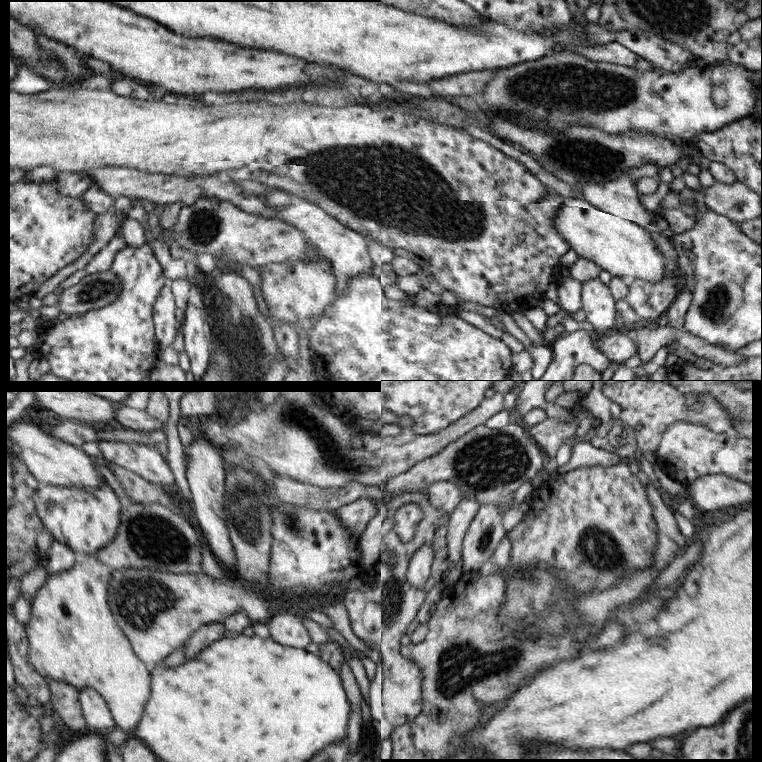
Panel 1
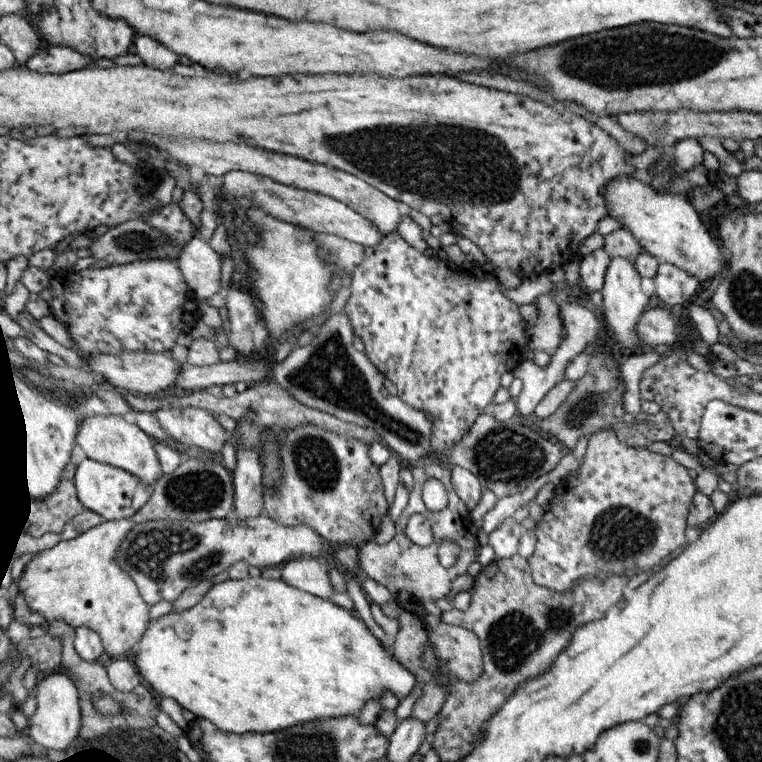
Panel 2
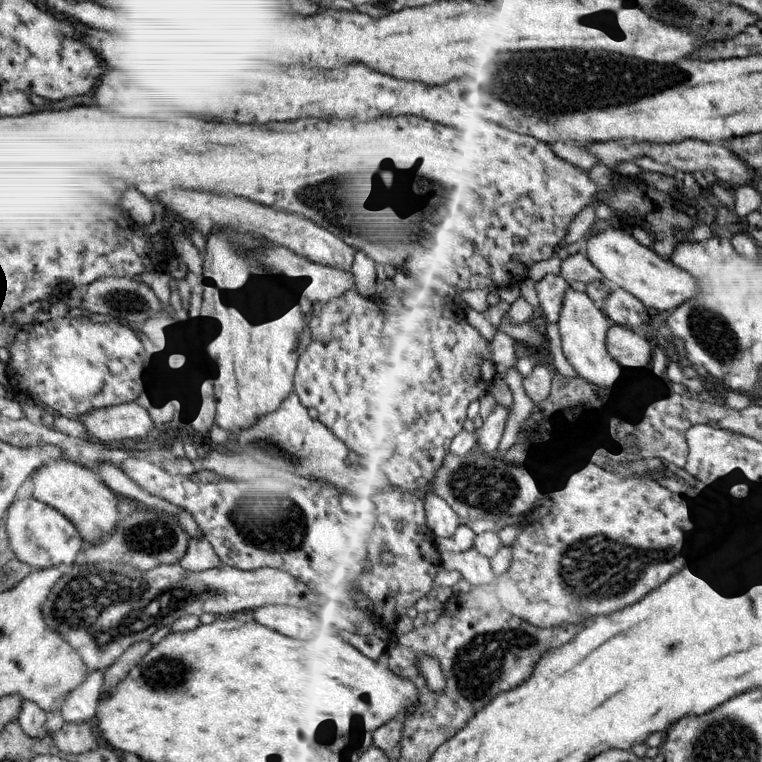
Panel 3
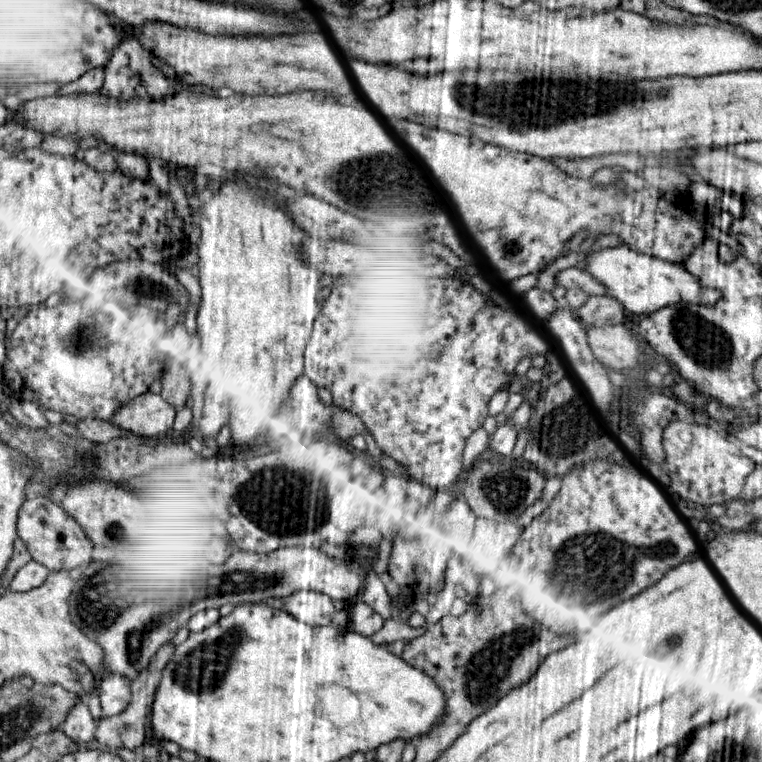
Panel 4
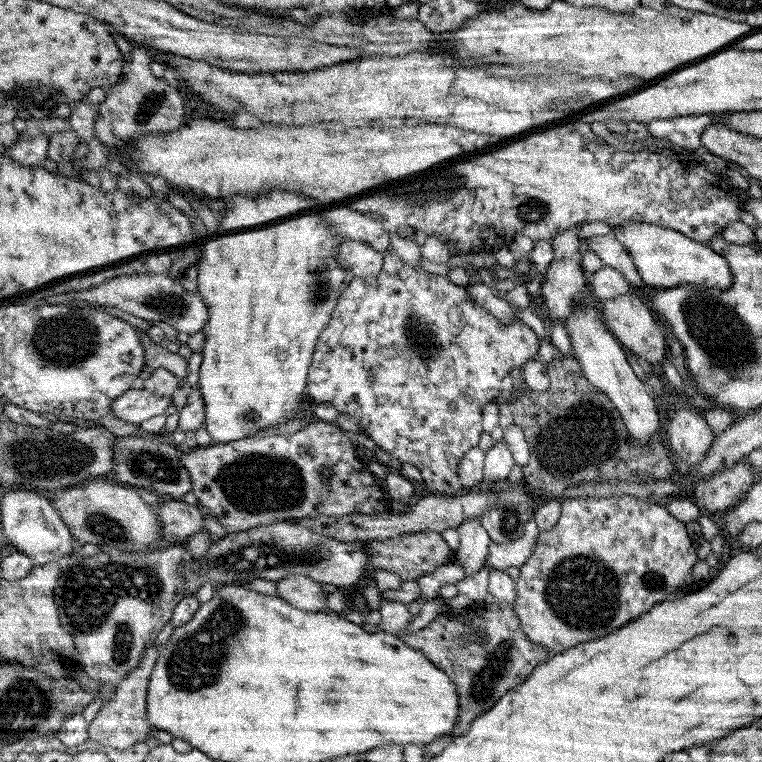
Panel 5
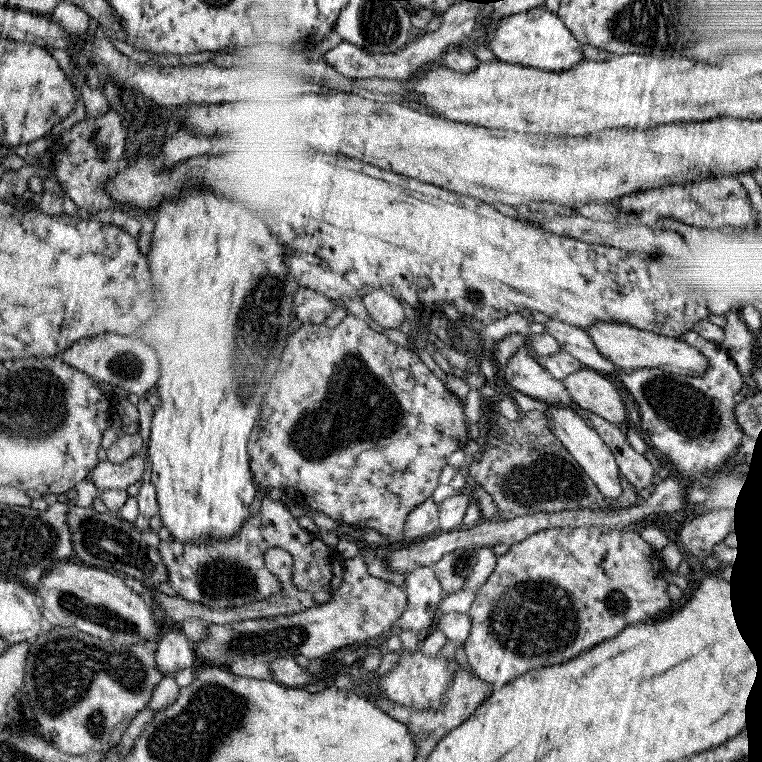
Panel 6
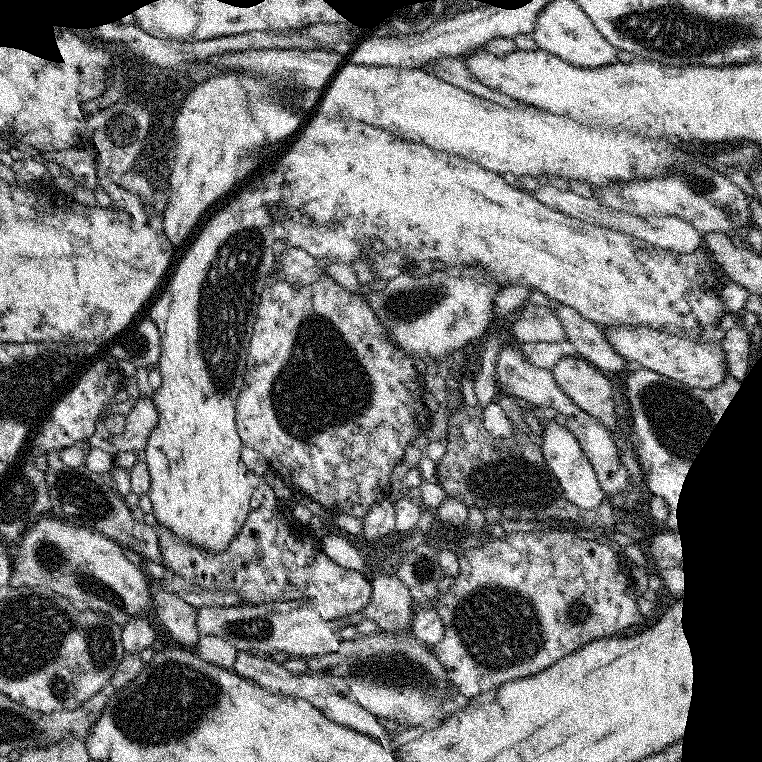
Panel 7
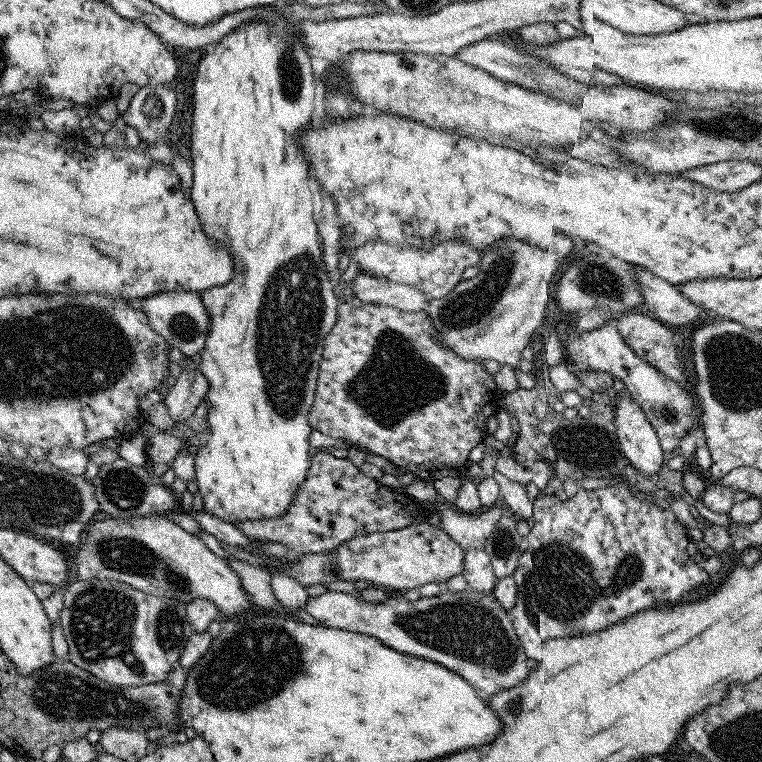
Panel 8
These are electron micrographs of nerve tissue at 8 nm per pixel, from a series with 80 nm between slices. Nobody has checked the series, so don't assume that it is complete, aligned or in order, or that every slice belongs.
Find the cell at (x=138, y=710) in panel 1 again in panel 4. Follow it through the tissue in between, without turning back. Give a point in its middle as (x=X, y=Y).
(x=29, y=633)

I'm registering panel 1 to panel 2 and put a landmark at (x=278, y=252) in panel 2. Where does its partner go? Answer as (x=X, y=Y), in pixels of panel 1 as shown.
(x=233, y=292)

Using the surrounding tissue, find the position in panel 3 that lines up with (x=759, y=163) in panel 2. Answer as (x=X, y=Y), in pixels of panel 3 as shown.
(x=704, y=191)

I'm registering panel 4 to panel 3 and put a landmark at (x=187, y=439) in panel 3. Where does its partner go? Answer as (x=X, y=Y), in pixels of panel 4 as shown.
(x=200, y=424)

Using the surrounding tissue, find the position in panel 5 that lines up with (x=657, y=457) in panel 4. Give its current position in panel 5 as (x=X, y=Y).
(x=675, y=459)

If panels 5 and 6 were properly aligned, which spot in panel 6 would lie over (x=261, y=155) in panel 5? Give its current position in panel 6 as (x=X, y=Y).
(x=193, y=177)

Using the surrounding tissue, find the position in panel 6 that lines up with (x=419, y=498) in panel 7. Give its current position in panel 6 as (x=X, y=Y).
(x=458, y=504)

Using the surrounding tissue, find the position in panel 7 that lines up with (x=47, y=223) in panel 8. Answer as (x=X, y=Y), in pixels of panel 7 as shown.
(x=29, y=272)

